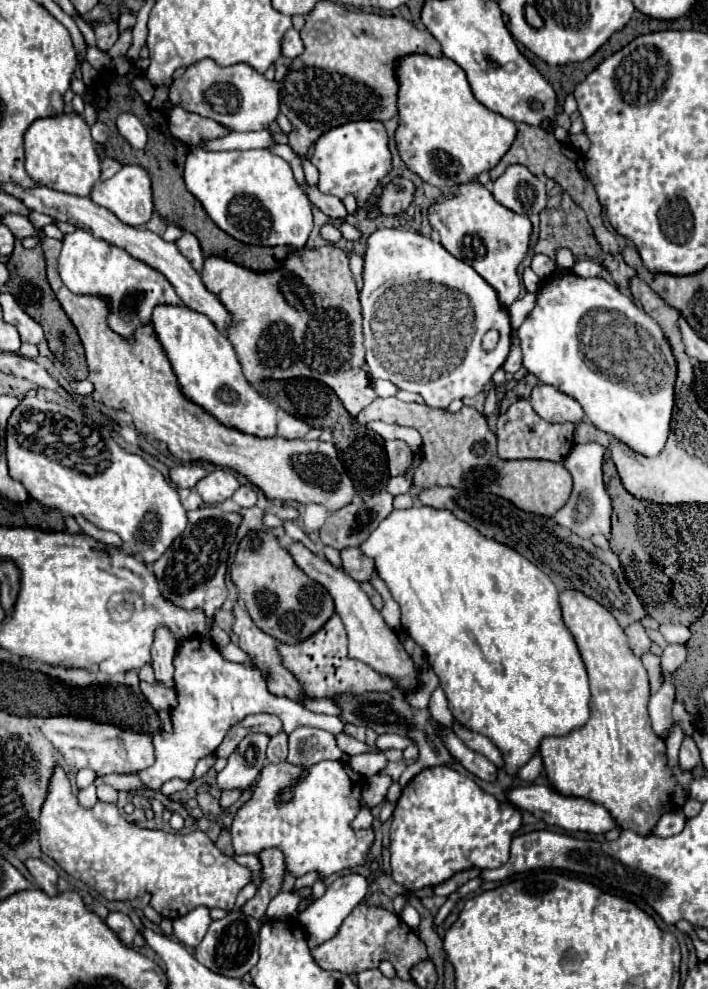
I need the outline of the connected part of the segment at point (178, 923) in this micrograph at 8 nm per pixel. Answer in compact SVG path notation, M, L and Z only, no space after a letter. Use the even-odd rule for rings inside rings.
M196 907L188 915L174 919L174 935L186 947L196 947L202 941L210 923L212 923L210 909L208 907Z

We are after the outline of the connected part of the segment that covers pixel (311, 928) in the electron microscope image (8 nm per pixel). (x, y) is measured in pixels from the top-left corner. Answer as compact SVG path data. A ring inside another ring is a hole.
M348 873L348 875L338 877L338 879L326 889L326 893L324 893L320 899L316 899L310 907L306 907L306 909L298 915L298 919L300 919L300 923L302 923L304 929L306 929L310 947L316 947L316 945L320 945L322 941L330 939L330 937L338 931L338 927L340 927L340 923L346 919L346 915L364 899L364 895L368 893L368 889L370 889L370 881L368 881L364 875L360 875L360 873Z

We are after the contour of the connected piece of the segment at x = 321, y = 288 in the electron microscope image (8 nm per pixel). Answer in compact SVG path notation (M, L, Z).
M324 245L316 249L294 249L274 271L252 271L224 257L210 255L204 261L202 281L214 295L220 295L220 301L232 311L232 319L236 319L236 327L228 331L228 339L234 345L242 371L250 383L258 379L310 377L332 387L352 417L378 397L364 367L362 307L356 281L348 265L348 255L340 247Z

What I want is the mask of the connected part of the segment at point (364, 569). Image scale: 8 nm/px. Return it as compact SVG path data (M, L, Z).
M346 547L346 549L342 549L340 557L342 557L344 571L352 579L356 579L356 581L368 581L370 579L372 571L374 571L374 563L358 547Z

